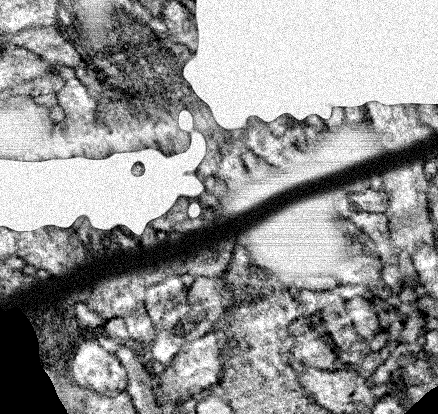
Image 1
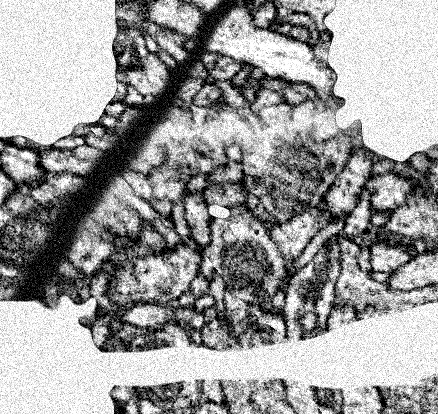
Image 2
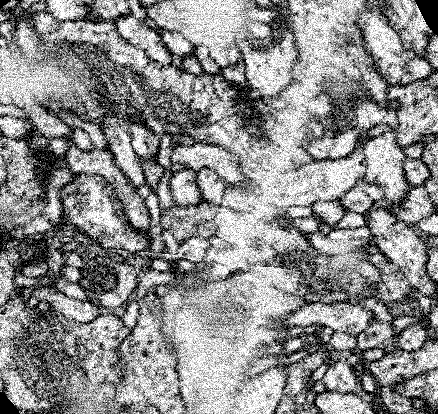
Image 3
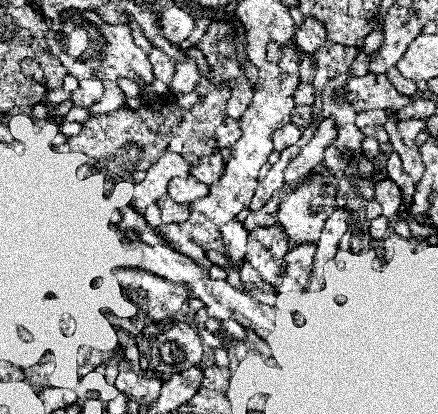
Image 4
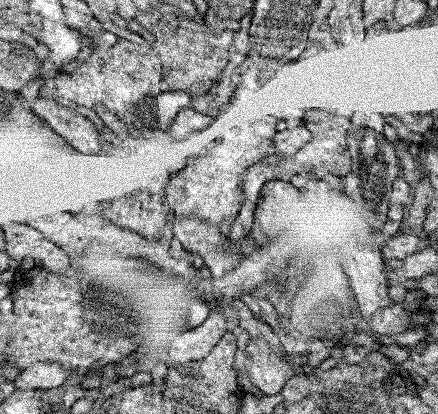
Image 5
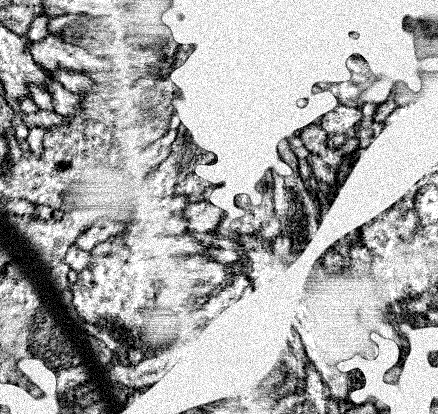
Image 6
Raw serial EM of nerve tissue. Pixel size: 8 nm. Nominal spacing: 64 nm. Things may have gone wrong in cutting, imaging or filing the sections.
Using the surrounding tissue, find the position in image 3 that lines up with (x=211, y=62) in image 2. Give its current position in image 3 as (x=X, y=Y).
(x=336, y=134)

